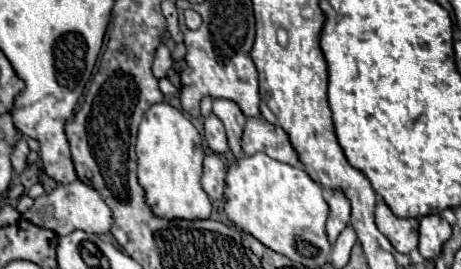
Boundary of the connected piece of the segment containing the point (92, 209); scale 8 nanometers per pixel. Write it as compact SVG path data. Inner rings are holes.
M74 180L70 184L60 184L50 194L44 194L44 196L36 198L34 206L28 212L24 212L22 218L26 218L28 222L34 222L36 226L54 230L58 236L66 236L74 230L104 234L112 226L112 212L106 206L106 202L102 200L102 196L94 188L86 186L80 180Z

